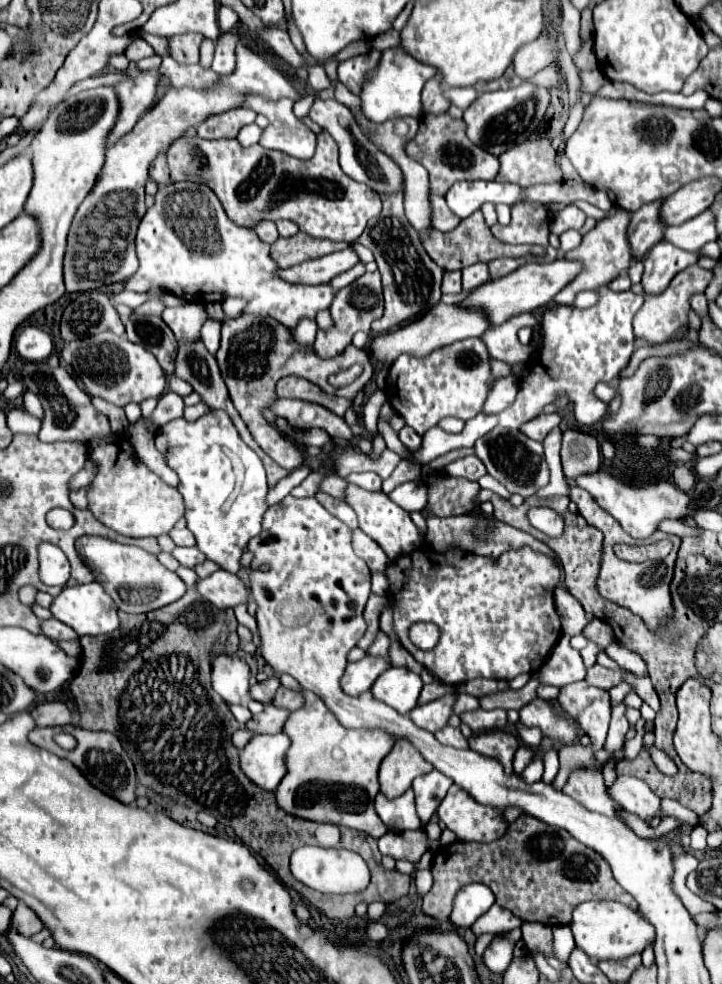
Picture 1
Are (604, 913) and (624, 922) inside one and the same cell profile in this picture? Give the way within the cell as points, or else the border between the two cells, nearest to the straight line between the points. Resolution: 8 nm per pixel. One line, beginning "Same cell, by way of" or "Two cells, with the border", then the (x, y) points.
Same cell, by way of (613, 920)

